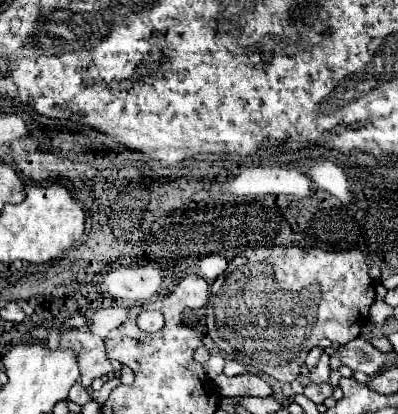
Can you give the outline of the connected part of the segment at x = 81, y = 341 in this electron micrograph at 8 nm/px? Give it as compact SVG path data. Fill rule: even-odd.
M79 330L61 332L61 348L69 348L75 352L81 370L81 384L85 388L89 388L95 378L113 372L113 366L107 360L103 339L95 337L90 332Z

